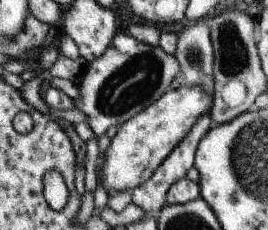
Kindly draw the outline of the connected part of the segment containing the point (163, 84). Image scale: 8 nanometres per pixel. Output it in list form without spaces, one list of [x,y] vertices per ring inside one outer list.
[[[118,32],[112,40],[112,44],[102,52],[102,56],[98,56],[96,60],[86,64],[76,80],[78,98],[72,100],[74,109],[86,116],[86,124],[88,124],[88,128],[93,134],[92,138],[85,143],[84,190],[94,193],[96,187],[95,162],[98,155],[96,139],[102,136],[110,126],[120,125],[126,120],[130,120],[130,118],[145,110],[152,102],[156,102],[164,92],[167,92],[170,82],[176,78],[176,74],[179,72],[180,66],[172,56],[168,56],[158,46],[148,46],[140,43],[126,32]]]

